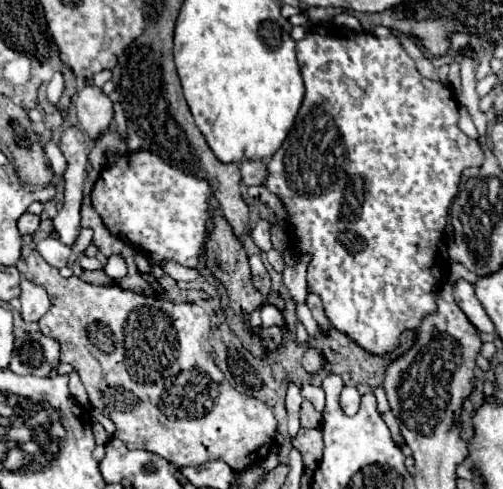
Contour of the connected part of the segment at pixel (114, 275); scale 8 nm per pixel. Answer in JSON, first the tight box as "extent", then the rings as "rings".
{"extent":[105,255,127,279],"rings":[[[111,255],[107,265],[105,265],[105,273],[111,277],[111,279],[121,279],[127,275],[127,265],[125,265],[125,259],[121,255]]]}

